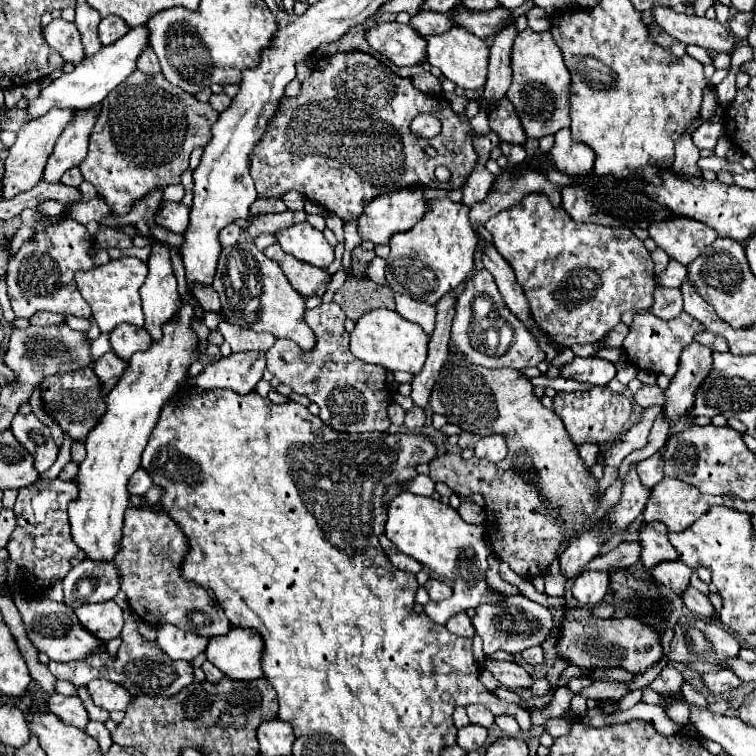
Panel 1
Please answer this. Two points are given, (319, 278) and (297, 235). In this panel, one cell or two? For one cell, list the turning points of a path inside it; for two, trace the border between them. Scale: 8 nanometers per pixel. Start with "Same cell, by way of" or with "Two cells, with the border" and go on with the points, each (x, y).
Two cells, with the border (278, 242), (285, 253), (296, 257), (300, 262), (327, 270)

